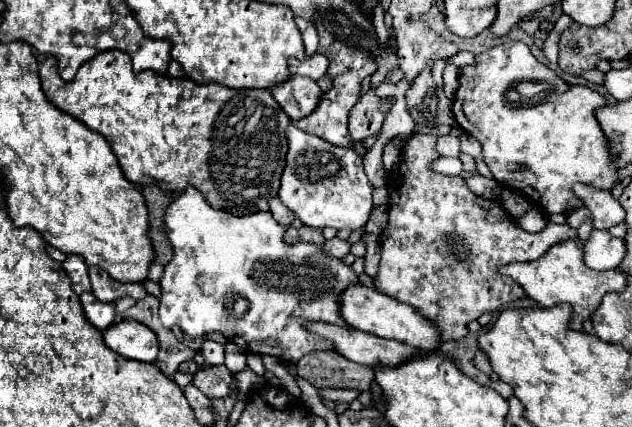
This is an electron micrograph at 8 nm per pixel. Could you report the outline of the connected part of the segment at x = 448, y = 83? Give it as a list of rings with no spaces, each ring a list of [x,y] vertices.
[[[452,63],[446,64],[444,72],[442,75],[443,78],[443,90],[449,99],[453,99],[458,89],[458,67]]]

